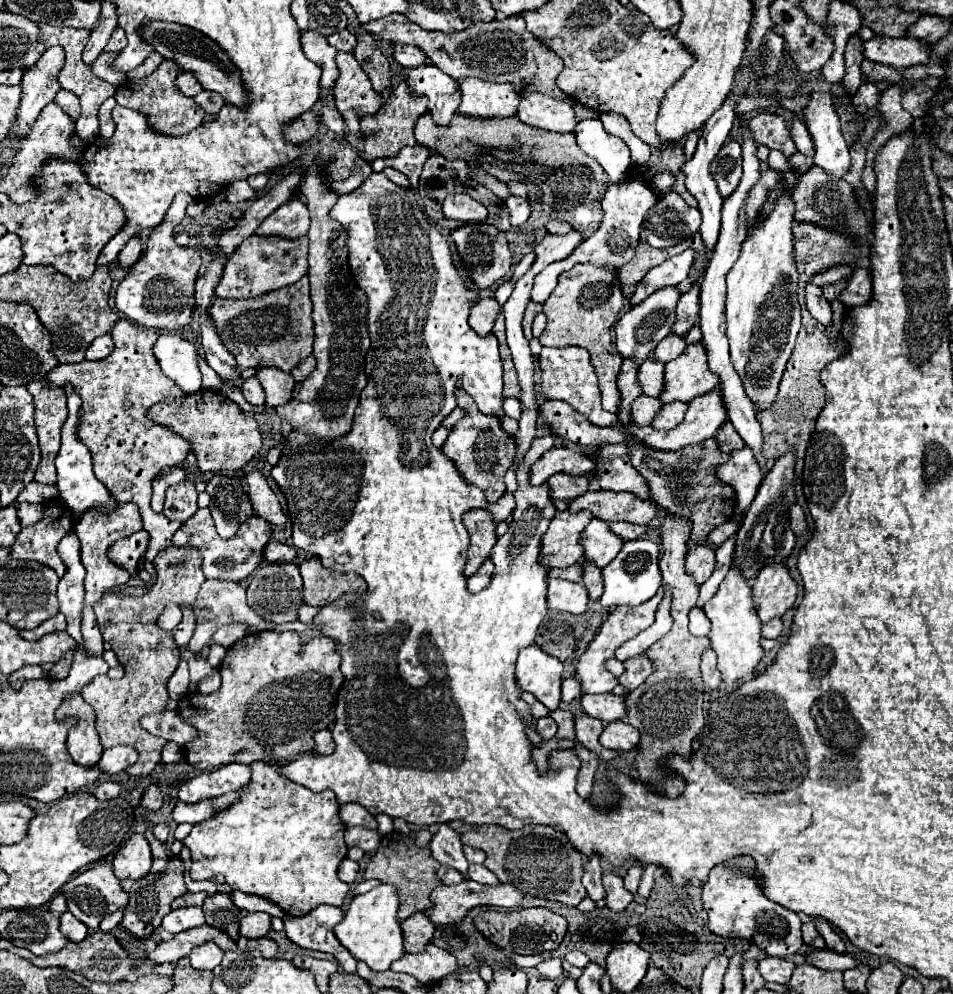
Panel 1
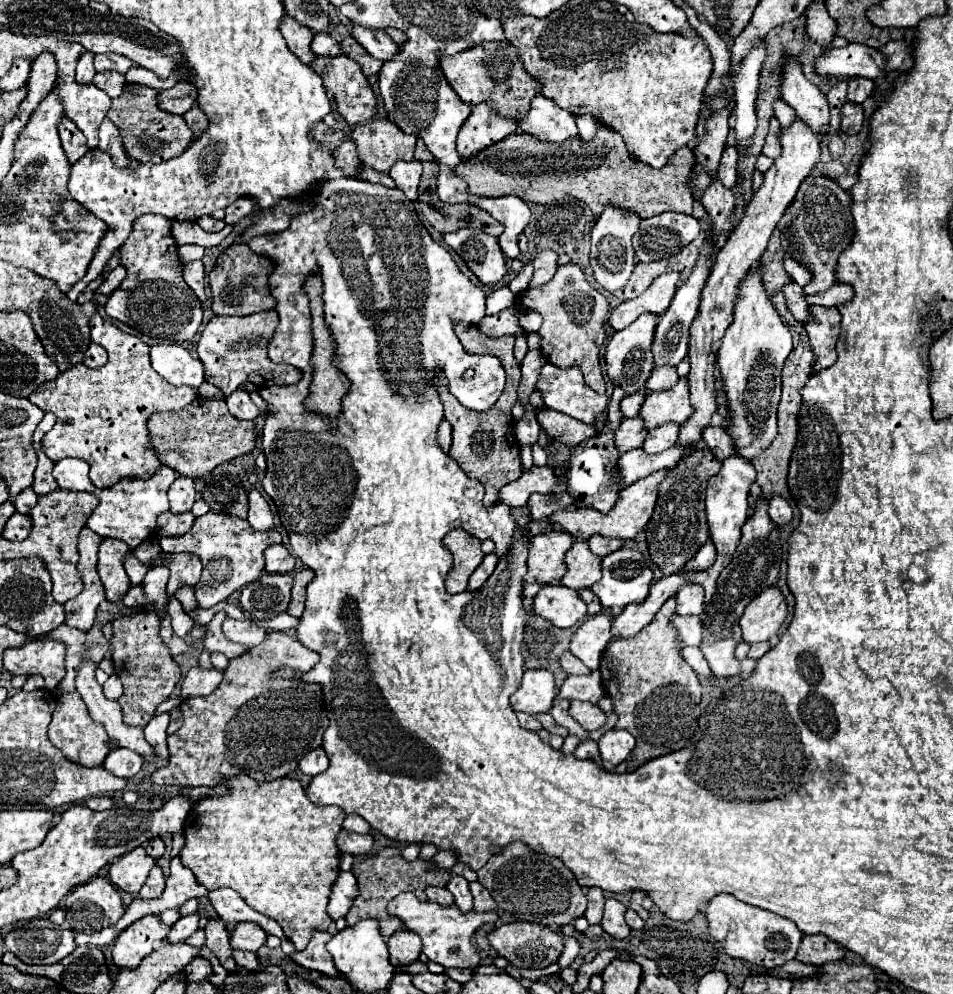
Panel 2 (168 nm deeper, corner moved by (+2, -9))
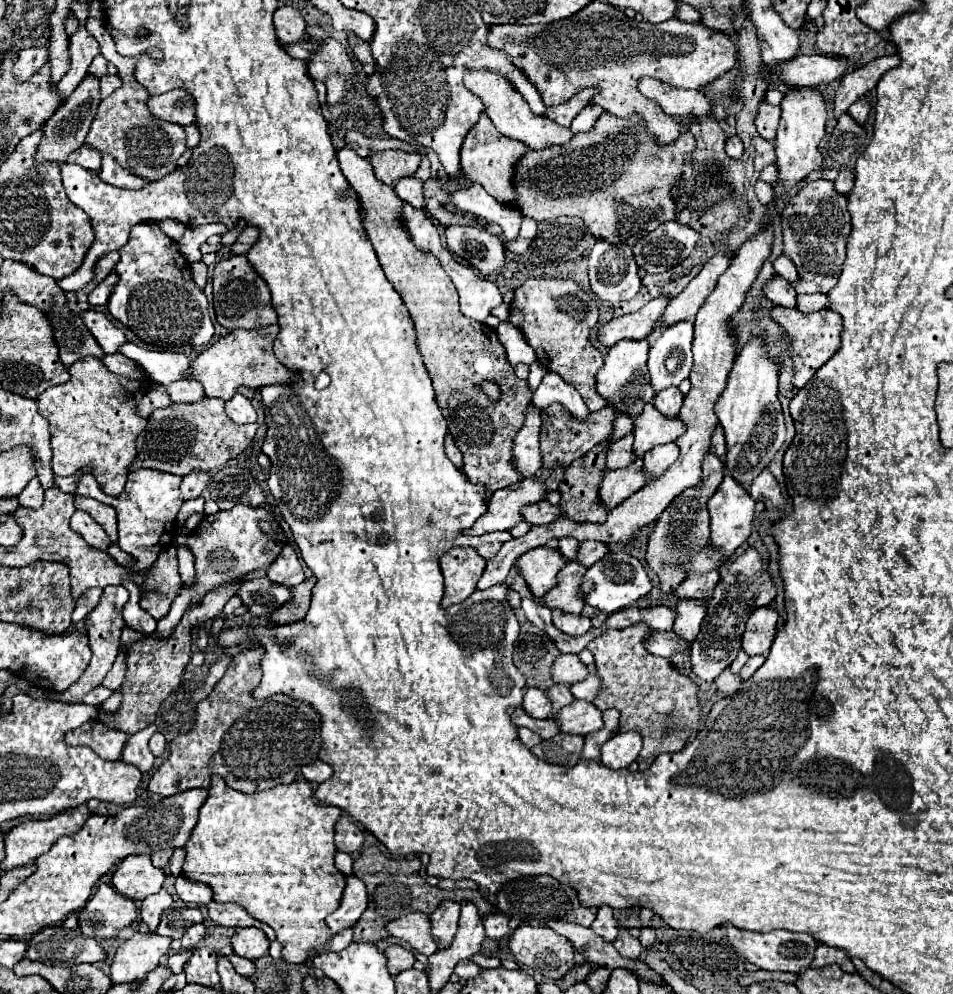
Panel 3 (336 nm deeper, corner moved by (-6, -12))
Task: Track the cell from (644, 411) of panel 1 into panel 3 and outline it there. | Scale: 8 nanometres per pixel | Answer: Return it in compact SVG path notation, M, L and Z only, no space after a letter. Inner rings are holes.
M628 434L628 436L624 436L612 444L612 448L608 450L608 456L606 456L606 464L610 470L616 470L616 468L628 466L632 460L634 460L632 434Z

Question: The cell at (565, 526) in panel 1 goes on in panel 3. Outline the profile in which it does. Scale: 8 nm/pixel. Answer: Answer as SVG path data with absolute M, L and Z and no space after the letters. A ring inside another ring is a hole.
M538 546L518 558L518 570L536 598L542 598L556 586L556 574L566 564L566 556L556 548Z

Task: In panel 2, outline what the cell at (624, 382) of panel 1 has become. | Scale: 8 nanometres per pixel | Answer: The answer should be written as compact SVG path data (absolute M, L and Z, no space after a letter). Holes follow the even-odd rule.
M614 387L614 393L612 393L610 405L608 405L608 419L606 419L604 429L598 435L594 435L592 439L586 439L580 445L578 461L582 463L584 473L568 473L566 475L566 491L574 497L576 507L592 507L600 513L608 513L618 499L620 487L618 487L618 481L616 481L618 453L616 453L616 447L614 447L614 431L618 429L618 425L622 421L622 413L620 413L622 397L624 397L624 391L620 387Z

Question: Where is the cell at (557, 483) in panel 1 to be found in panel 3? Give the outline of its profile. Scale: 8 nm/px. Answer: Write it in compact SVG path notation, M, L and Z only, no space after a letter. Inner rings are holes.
M540 500L536 504L528 504L522 508L522 516L528 524L548 524L562 516L562 508L556 504L550 504L548 500Z

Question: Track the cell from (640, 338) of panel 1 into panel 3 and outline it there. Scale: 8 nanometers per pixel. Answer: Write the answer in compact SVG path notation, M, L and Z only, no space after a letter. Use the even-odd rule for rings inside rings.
M648 338L642 340L620 340L616 342L610 352L604 358L604 366L602 370L596 374L596 382L598 382L598 392L604 394L610 402L612 408L626 412L630 416L638 416L644 408L644 404L652 402L654 398L654 388L652 382L648 380Z

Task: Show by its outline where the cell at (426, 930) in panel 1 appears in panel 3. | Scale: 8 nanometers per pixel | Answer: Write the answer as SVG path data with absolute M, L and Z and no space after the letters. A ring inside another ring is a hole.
M398 944L388 946L384 954L388 956L388 970L390 970L394 976L400 974L402 970L412 968L414 962L416 962L414 952L410 952L410 950L406 950L404 946L398 946Z

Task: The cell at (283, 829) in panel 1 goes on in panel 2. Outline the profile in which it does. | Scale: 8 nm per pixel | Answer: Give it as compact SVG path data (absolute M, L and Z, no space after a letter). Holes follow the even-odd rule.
M248 775L222 779L228 787L224 795L210 795L192 805L192 811L184 823L186 845L180 851L182 865L188 867L200 885L208 891L230 887L234 889L252 909L272 917L282 927L288 941L294 943L296 951L304 949L312 937L312 931L328 931L332 919L326 913L330 889L340 873L340 851L336 847L336 835L342 829L346 813L336 807L314 805L300 781L280 777L268 783L256 783Z

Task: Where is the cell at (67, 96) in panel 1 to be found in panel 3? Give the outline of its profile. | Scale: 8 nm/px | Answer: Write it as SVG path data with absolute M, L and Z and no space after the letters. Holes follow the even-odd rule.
M82 144L76 152L72 152L72 154L68 156L66 162L84 166L84 168L88 168L88 170L100 170L100 156L102 156L102 154L100 154L96 148L92 148L92 146L88 146L88 144Z

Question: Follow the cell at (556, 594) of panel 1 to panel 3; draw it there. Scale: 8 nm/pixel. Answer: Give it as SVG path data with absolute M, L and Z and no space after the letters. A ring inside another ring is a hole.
M552 610L552 622L554 622L556 628L560 628L562 632L572 634L572 636L586 634L586 632L592 628L588 616L570 614L570 612L560 612L560 610Z

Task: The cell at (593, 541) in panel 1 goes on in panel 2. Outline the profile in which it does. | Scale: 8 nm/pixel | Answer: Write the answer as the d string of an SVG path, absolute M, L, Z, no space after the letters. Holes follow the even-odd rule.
M576 541L568 553L564 555L566 563L566 575L562 577L560 585L580 591L586 587L592 587L596 581L602 577L602 567L600 567L600 557L596 557L586 541Z

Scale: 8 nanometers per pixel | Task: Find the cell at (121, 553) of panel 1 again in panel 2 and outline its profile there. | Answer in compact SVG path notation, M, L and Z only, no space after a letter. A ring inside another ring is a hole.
M104 537L100 543L100 553L98 553L98 575L104 583L106 589L106 599L112 603L122 601L126 591L130 589L130 579L124 571L124 557L130 553L128 545L118 539Z

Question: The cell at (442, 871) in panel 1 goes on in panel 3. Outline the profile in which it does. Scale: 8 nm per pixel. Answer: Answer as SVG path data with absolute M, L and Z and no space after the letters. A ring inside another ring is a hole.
M444 900L430 916L432 920L432 934L436 940L440 940L440 948L446 948L446 944L452 942L452 936L456 934L460 918L460 904L454 900Z

